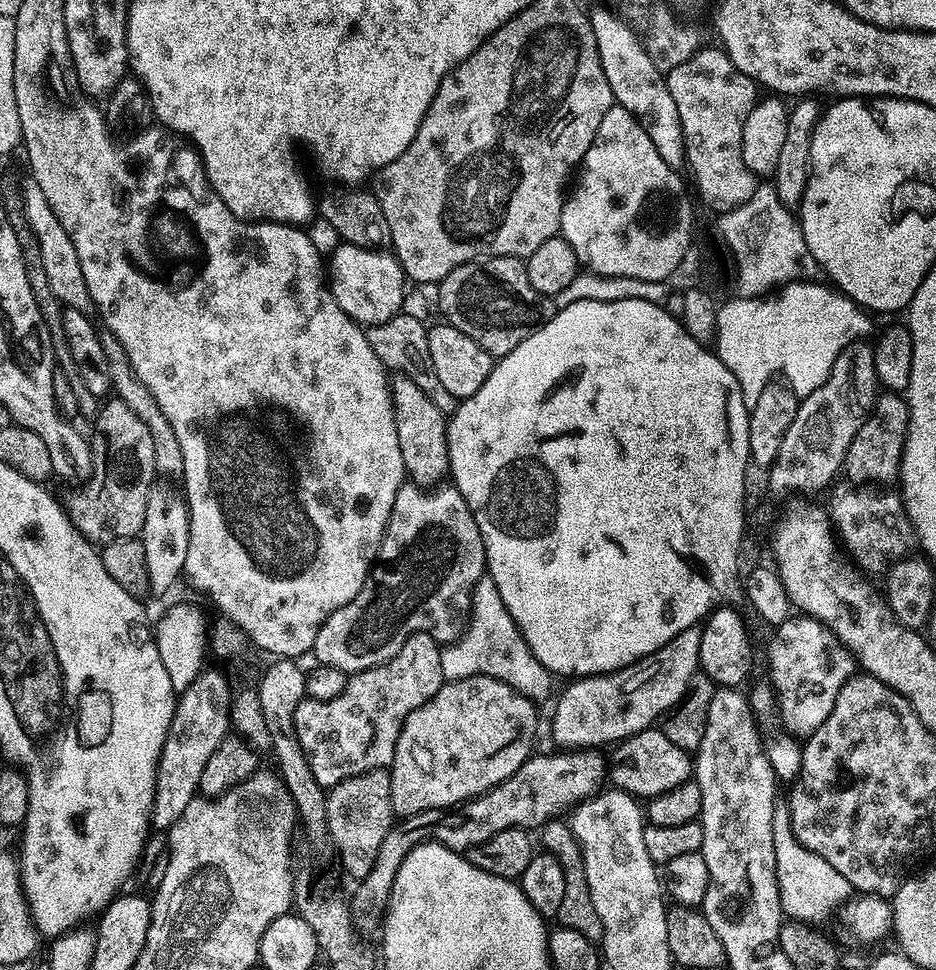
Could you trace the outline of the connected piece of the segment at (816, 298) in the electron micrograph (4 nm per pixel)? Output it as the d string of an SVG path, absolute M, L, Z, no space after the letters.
M797 280L771 294L733 298L722 304L722 327L714 352L726 370L738 378L748 409L770 382L771 372L781 372L783 383L800 398L818 390L840 351L873 331L865 309L835 287L818 283Z

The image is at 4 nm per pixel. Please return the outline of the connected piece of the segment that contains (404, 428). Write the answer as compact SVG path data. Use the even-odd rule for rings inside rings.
M399 374L393 375L390 380L390 387L392 390L392 409L398 430L398 450L402 450L404 475L411 483L425 490L431 489L443 481L440 480L443 476L445 479L449 475L448 426L445 413L440 412L438 406L434 406L434 402L430 402L430 398L426 398L426 394L422 394L422 390L418 390L418 386L414 386L414 382L410 382L410 378Z

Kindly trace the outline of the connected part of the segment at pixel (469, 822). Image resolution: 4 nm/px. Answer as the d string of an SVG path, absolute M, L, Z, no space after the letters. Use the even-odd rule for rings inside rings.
M556 750L553 756L533 754L526 762L522 762L522 766L518 766L514 774L510 774L510 778L503 780L498 787L475 796L473 800L465 800L455 808L435 808L405 816L393 823L386 838L382 838L368 872L355 881L352 901L347 901L352 927L361 937L381 931L398 866L402 866L406 854L410 854L410 850L418 845L441 844L452 852L464 854L468 849L486 842L486 838L494 838L494 834L507 828L539 829L549 820L563 817L564 811L567 813L583 800L595 796L606 784L606 760L599 754L596 750Z

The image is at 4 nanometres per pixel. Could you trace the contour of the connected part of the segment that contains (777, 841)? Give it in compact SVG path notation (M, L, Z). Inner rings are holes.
M777 803L772 829L781 913L795 920L820 922L816 920L826 919L839 904L847 905L853 895L853 888L846 882L846 878L842 878L842 874L838 874L838 870L834 870L834 866L830 866L830 862L826 862L826 858L806 850L806 846L797 842L788 817L787 803Z

